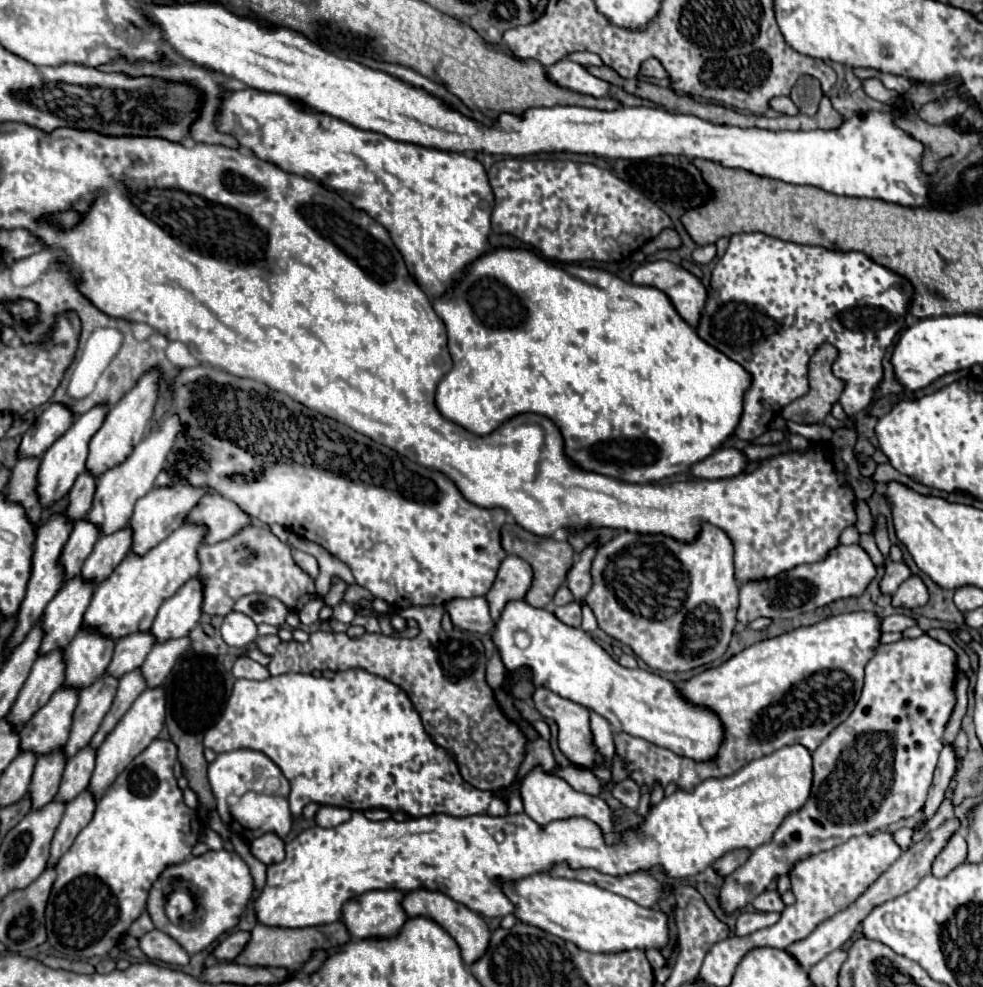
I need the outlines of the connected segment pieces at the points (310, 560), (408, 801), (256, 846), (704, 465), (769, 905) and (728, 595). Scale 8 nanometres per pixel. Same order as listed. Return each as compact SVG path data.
M291 549L291 555L293 555L293 561L295 561L309 577L317 579L317 575L319 575L319 565L317 565L317 559L315 559L313 555L303 553L303 551L299 551L299 549Z
M365 669L337 671L333 679L317 679L303 673L287 673L269 677L265 681L237 679L221 719L205 733L203 745L211 747L215 753L241 747L265 753L283 771L291 785L289 809L293 821L301 819L303 807L309 803L345 807L351 811L401 811L411 819L433 813L447 813L453 817L469 817L475 813L507 813L507 801L495 795L495 791L469 787L469 783L461 779L459 767L453 763L453 755L429 739L421 717L417 715L405 691L383 677L371 675Z
M265 833L257 837L255 841L251 841L249 847L253 847L253 857L257 857L265 865L273 865L285 859L285 843L275 833Z
M723 447L717 449L713 455L709 455L707 459L693 465L691 473L697 479L725 479L743 473L747 465L749 459L745 457L743 451L735 447Z
M763 891L753 899L753 907L759 913L771 913L771 911L783 911L785 903L781 901L779 891Z
M705 523L699 537L687 545L665 535L621 531L615 539L597 549L591 563L591 577L593 585L585 599L591 605L599 627L609 637L631 647L651 669L663 673L689 671L717 661L727 651L737 625L739 587L733 569L733 543L719 527Z

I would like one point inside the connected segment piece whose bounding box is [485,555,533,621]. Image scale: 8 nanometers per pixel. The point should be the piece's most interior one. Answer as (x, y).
(514, 578)

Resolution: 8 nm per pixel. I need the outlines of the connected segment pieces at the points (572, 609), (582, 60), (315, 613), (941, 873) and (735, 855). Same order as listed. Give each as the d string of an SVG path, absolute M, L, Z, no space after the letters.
M575 601L569 605L563 605L563 607L555 607L553 615L569 627L581 627L581 607Z
M575 52L573 55L569 55L569 59L573 59L573 61L577 61L577 63L584 66L597 66L601 67L603 63L601 63L601 59L597 57L597 55L593 55L590 52Z
M319 597L319 599L311 599L301 611L299 611L299 619L303 625L311 625L319 619L319 609L325 605L325 601Z
M955 833L947 847L939 853L939 857L933 863L933 875L935 877L945 877L953 867L963 865L967 861L967 843L961 833Z
M737 849L737 851L731 851L727 855L723 855L719 861L715 861L715 869L721 873L721 875L731 875L737 867L741 867L745 861L749 859L749 851L747 849Z

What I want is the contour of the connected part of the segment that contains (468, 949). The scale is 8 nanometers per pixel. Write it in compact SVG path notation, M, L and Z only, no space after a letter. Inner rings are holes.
M417 889L417 891L411 891L405 895L405 901L403 901L403 909L407 911L409 917L429 917L431 921L439 923L461 947L461 957L467 965L473 965L477 959L481 959L481 955L487 951L487 945L489 945L489 927L487 923L483 921L481 915L477 915L475 911L467 909L465 905L449 899L447 895L443 893L433 893L433 891L425 891L425 889Z

